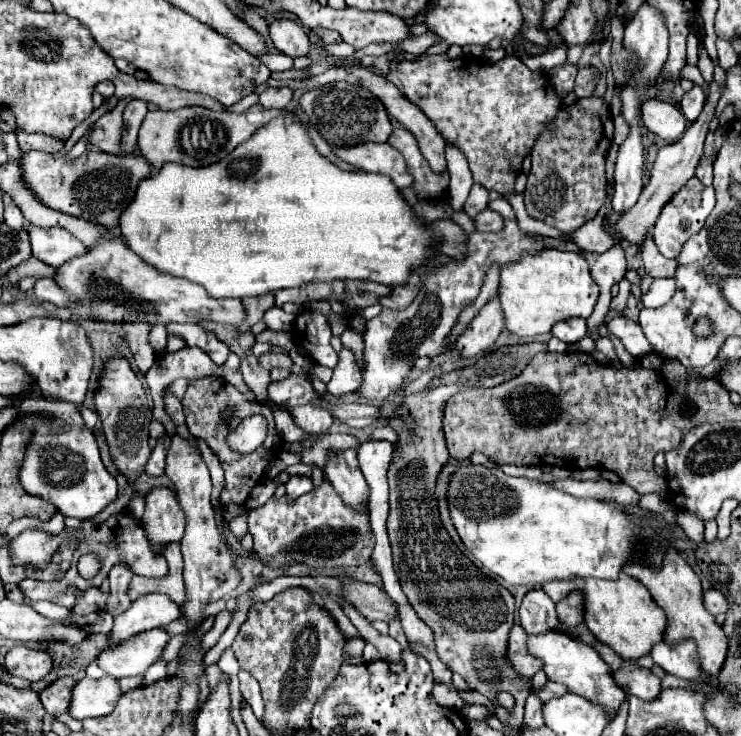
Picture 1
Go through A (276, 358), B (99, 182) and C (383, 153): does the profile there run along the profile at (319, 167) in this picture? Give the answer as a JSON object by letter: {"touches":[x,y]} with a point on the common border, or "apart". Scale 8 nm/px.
{"A":"apart","B":{"touches":[132,199]},"C":{"touches":[379,174]}}

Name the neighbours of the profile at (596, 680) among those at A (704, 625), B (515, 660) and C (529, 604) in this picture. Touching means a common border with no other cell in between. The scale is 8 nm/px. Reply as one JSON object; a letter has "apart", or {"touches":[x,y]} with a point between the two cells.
{"A":"apart","B":{"touches":[531,653]},"C":{"touches":[540,634]}}

